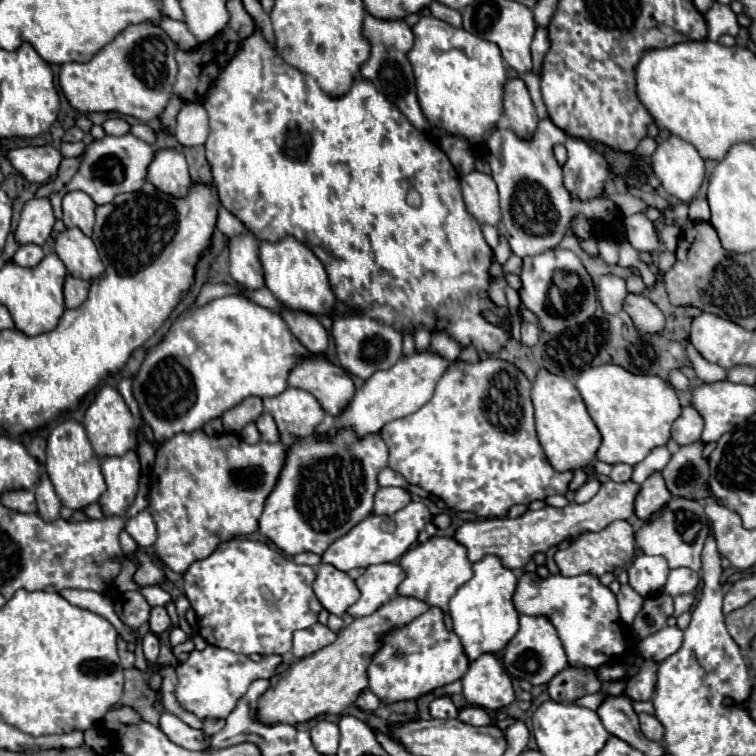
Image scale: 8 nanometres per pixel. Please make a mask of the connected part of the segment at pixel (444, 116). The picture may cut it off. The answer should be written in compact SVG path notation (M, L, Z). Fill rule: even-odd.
M422 16L420 22L412 28L412 32L414 32L414 46L408 52L408 60L414 68L416 94L424 116L432 124L446 130L448 134L478 142L488 130L492 130L498 124L504 112L502 94L504 94L506 72L500 48L484 38L466 32L464 28L454 28L434 16Z

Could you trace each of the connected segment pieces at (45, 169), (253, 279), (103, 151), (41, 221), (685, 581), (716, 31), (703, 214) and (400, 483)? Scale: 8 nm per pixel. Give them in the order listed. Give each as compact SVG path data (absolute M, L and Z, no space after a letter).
M26 146L8 152L8 160L28 182L46 184L48 180L56 178L64 158L54 146Z
M246 232L230 238L230 274L244 288L262 288L262 264L258 262L258 242Z
M132 134L104 136L102 140L94 140L92 144L86 146L84 160L82 160L78 172L64 186L64 190L60 194L66 194L70 190L82 190L96 204L108 204L118 194L126 194L126 192L134 192L134 190L142 188L142 182L146 182L146 170L148 170L150 162L154 160L154 154L156 154L156 150L148 142L144 142Z
M32 198L26 202L18 230L16 240L18 244L44 244L50 238L50 230L54 226L54 212L48 198Z
M674 568L674 570L670 570L668 582L664 586L664 592L670 594L670 596L690 594L698 586L698 582L700 582L698 572L690 570L690 568Z
M714 4L706 14L706 26L708 26L708 40L716 42L722 34L736 36L740 32L740 24L736 20L734 10L728 4Z
M694 198L690 204L690 220L692 222L708 222L710 220L710 208L704 198Z
M384 468L380 474L378 474L378 484L380 486L396 486L396 488L406 488L408 490L408 482L398 474L398 472L394 472L394 470L390 470L390 468Z

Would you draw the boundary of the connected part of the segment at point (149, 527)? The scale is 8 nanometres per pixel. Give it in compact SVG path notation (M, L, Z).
M142 510L140 514L136 514L134 518L128 520L126 524L126 532L138 542L138 546L148 548L156 542L158 538L158 530L154 526L154 518L150 516L148 510Z

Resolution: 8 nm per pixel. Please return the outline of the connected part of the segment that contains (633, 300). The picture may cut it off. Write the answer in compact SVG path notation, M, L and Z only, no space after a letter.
M628 294L626 302L624 302L624 310L632 318L634 328L638 332L646 332L646 334L662 334L664 332L666 318L664 318L662 310L654 302L650 302L646 296Z

